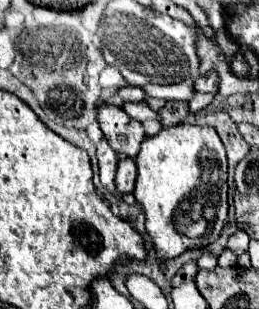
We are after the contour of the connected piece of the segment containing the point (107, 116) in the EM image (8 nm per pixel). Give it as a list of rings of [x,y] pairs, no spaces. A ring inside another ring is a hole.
[[[102,103],[98,107],[98,123],[116,153],[126,153],[130,159],[138,155],[138,147],[146,137],[140,121],[130,119],[120,107]]]

